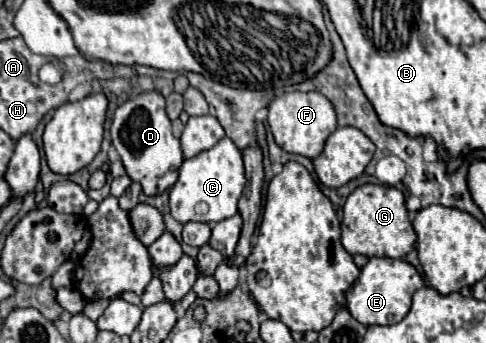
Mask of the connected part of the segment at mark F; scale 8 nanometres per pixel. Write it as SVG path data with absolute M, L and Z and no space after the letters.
M290 92L270 102L268 126L282 150L290 154L302 154L306 158L316 158L322 152L326 138L336 130L336 112L330 100L320 92Z

